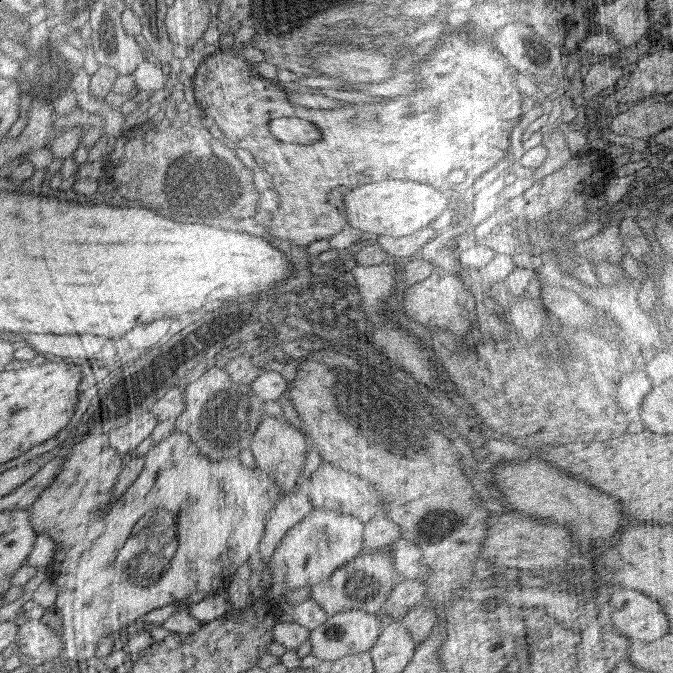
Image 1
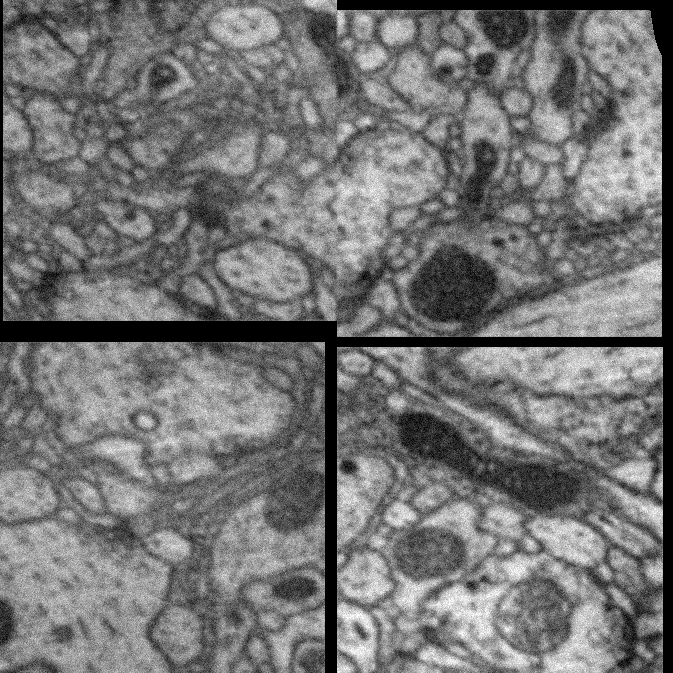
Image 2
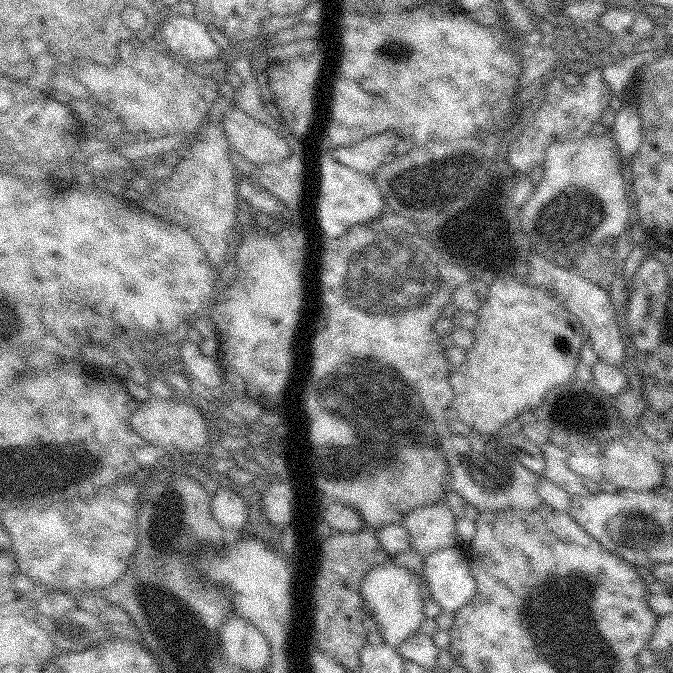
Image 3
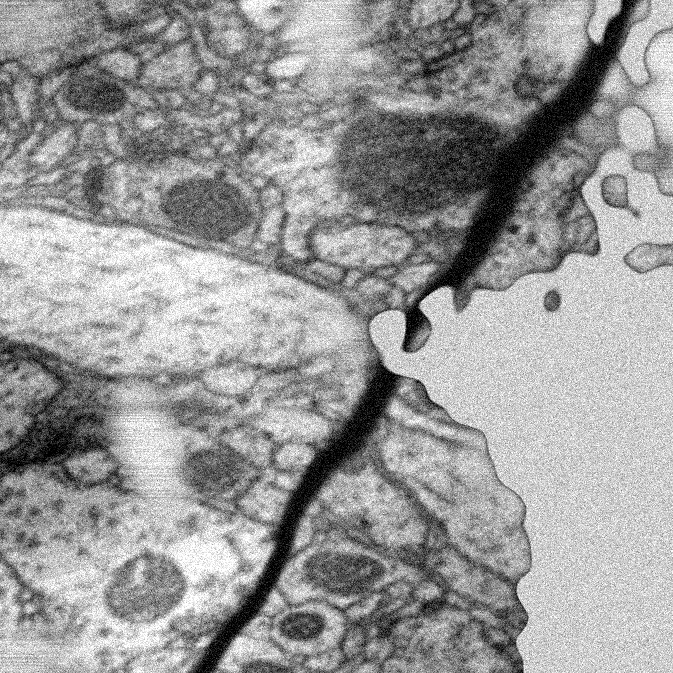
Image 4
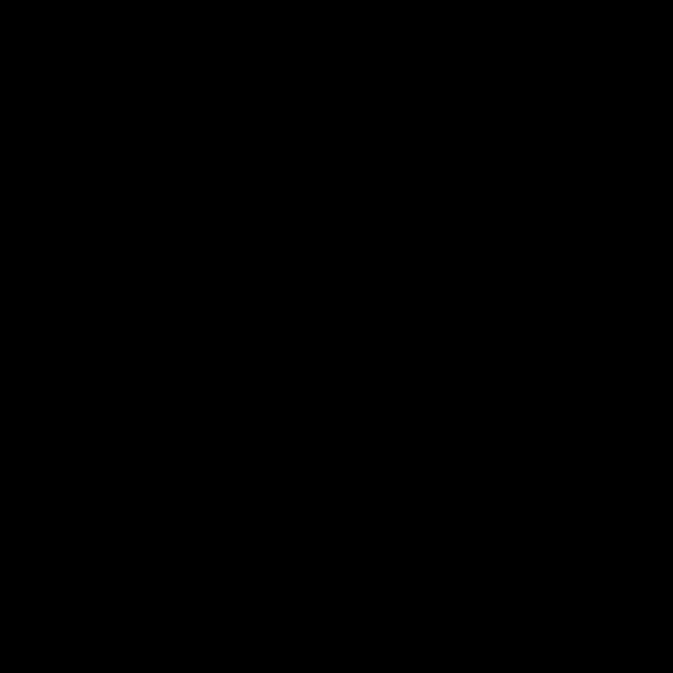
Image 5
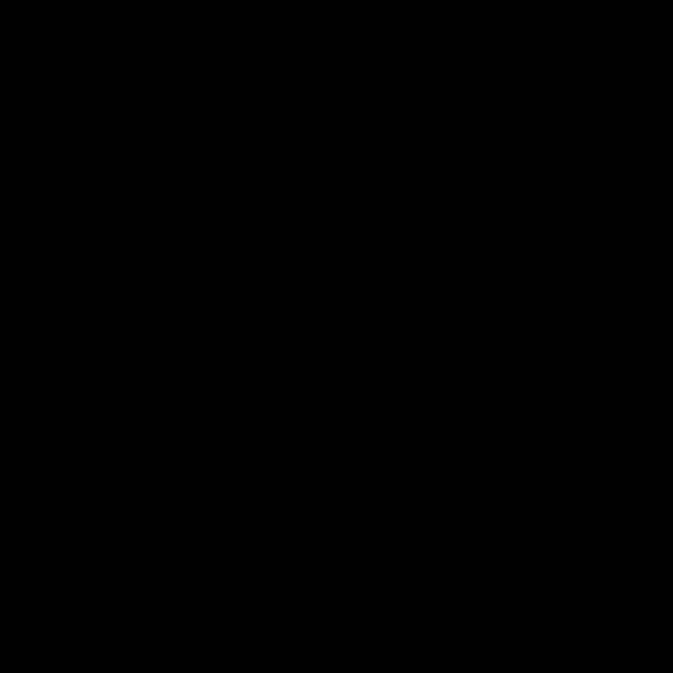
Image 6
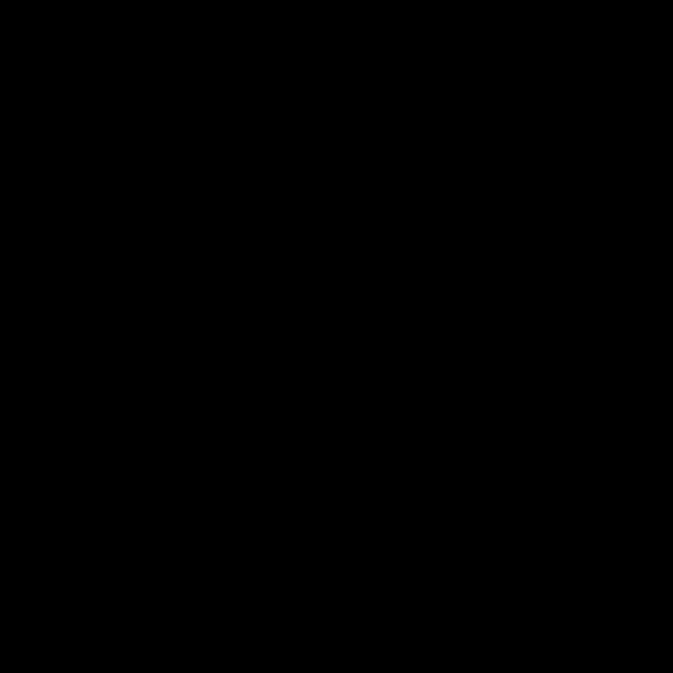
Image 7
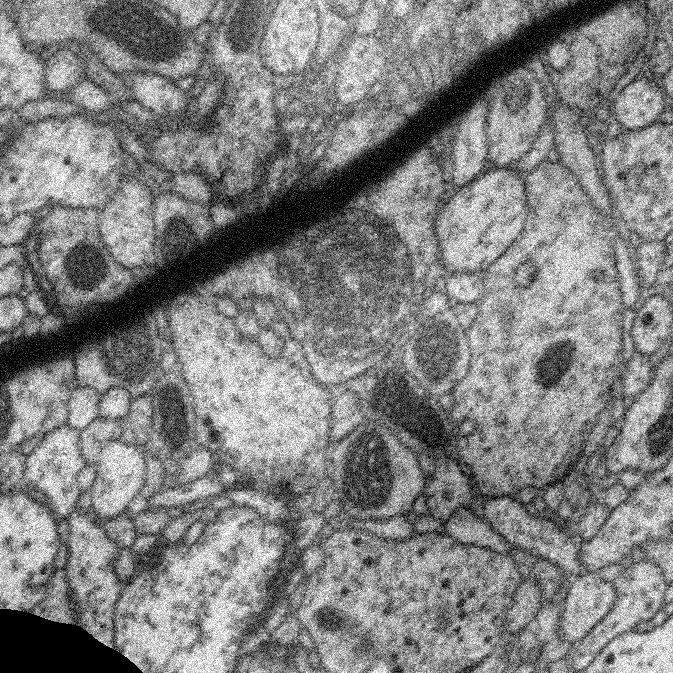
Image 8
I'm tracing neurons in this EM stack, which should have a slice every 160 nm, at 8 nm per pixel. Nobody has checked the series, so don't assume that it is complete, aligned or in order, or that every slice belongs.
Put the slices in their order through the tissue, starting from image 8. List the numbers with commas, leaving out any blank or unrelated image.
8, 3, 2, 1, 4

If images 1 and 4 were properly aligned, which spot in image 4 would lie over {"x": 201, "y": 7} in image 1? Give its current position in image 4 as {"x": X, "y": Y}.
{"x": 219, "y": 33}

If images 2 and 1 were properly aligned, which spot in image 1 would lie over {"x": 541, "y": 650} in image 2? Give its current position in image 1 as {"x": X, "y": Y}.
{"x": 118, "y": 575}

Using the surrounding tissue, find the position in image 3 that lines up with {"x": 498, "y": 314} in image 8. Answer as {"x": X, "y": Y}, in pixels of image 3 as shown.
{"x": 391, "y": 134}

